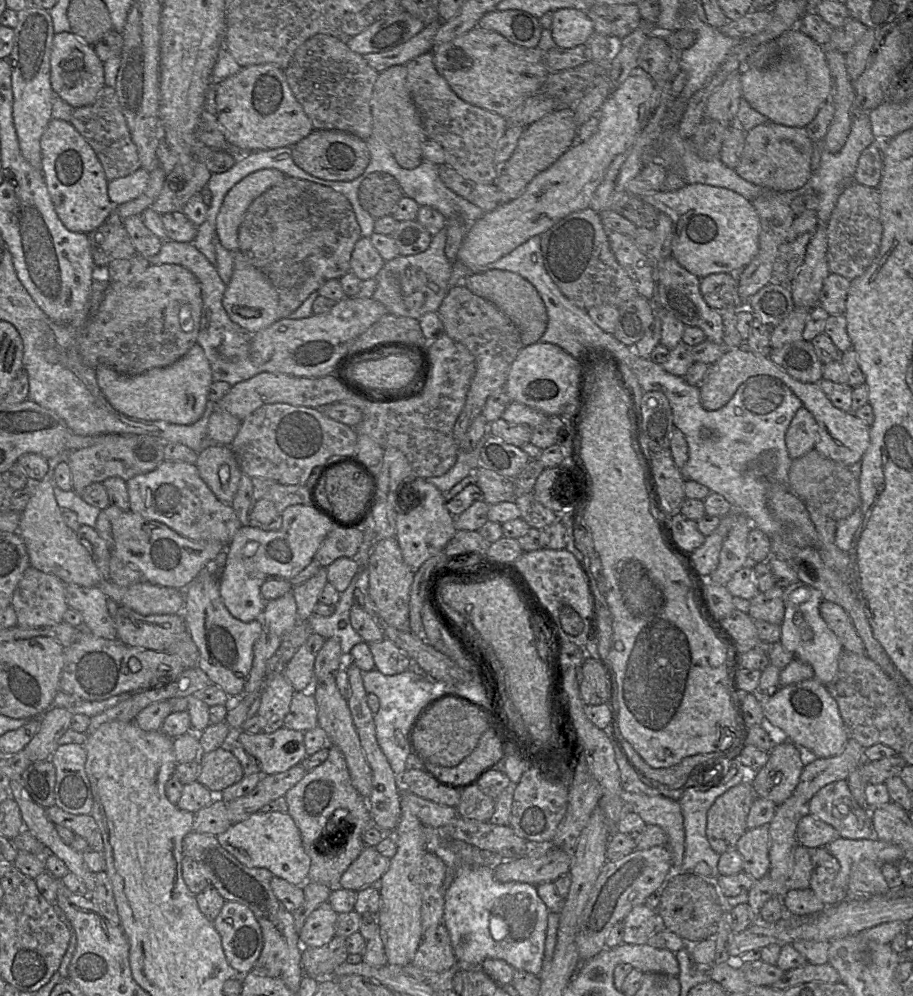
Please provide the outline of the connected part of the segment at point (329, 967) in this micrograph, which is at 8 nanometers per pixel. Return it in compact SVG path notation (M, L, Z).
M335 935L328 944L322 947L303 948L301 967L304 976L316 980L329 977L337 966L346 962L348 955L345 937L339 935Z

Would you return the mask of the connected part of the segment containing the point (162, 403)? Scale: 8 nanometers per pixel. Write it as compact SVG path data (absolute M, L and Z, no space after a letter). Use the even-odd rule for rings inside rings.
M197 343L185 356L170 366L150 369L138 376L127 376L107 366L96 369L98 385L108 402L120 413L140 420L165 421L188 425L205 412L213 383L209 361Z

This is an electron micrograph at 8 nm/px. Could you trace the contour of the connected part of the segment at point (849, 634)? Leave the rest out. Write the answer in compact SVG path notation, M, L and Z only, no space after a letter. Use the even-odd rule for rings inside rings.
M823 601L820 615L840 640L843 649L858 655L866 655L864 643L858 635L849 614L838 604Z

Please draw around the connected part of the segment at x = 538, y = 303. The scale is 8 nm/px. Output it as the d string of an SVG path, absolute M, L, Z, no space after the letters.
M491 269L467 275L462 280L462 285L473 294L493 303L508 316L518 328L523 346L540 340L547 327L547 310L536 288L524 277L506 270Z

